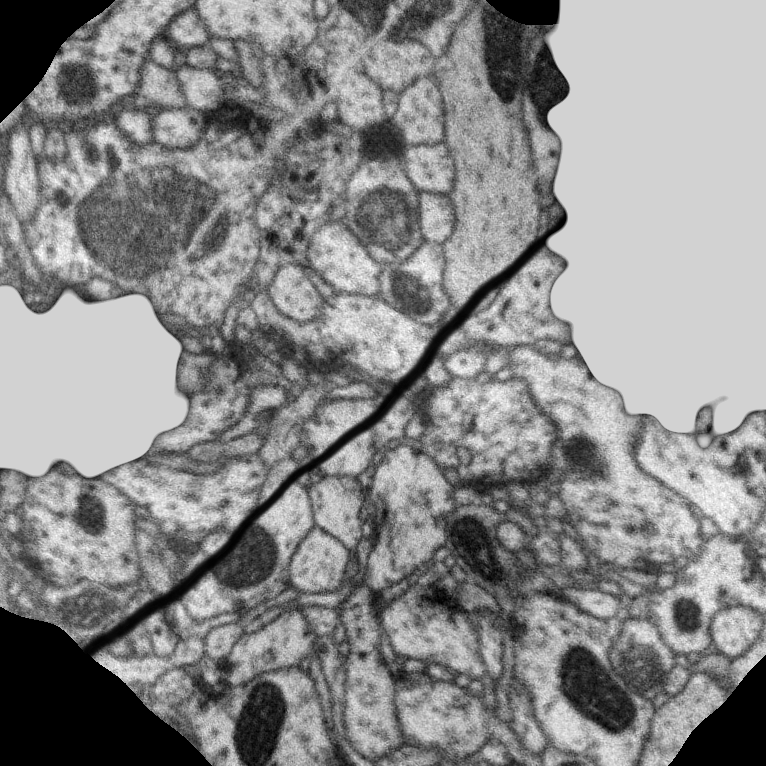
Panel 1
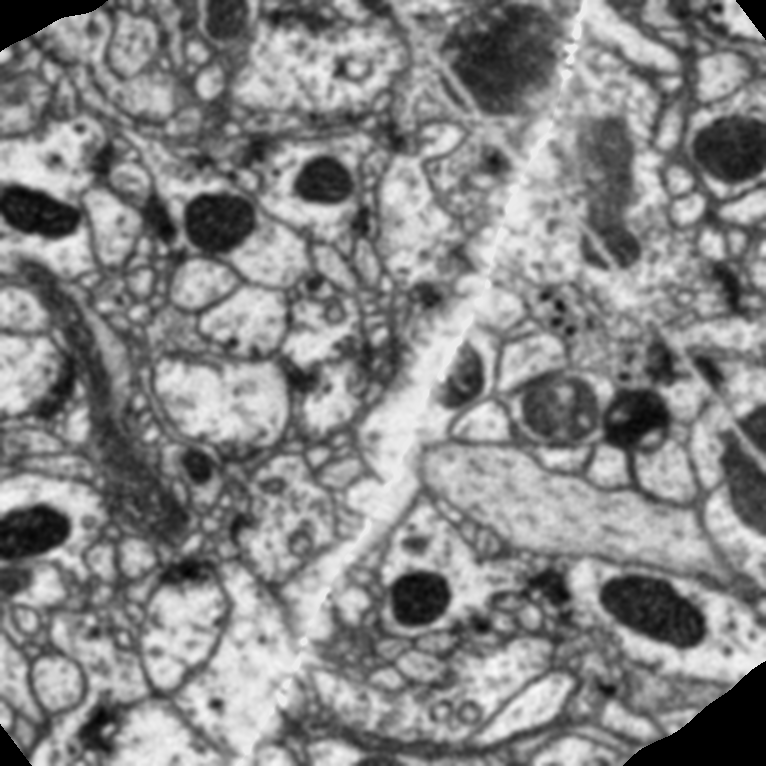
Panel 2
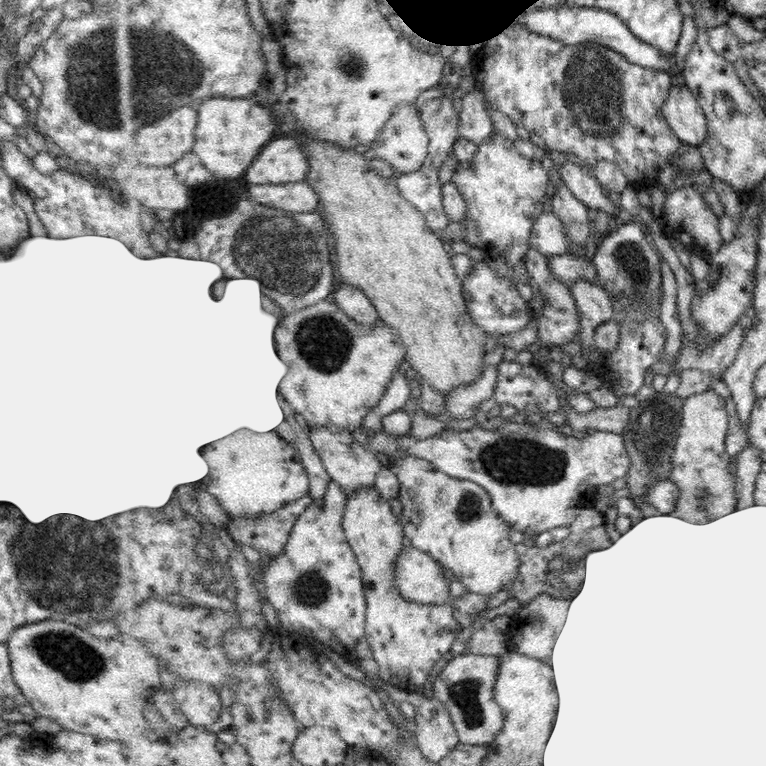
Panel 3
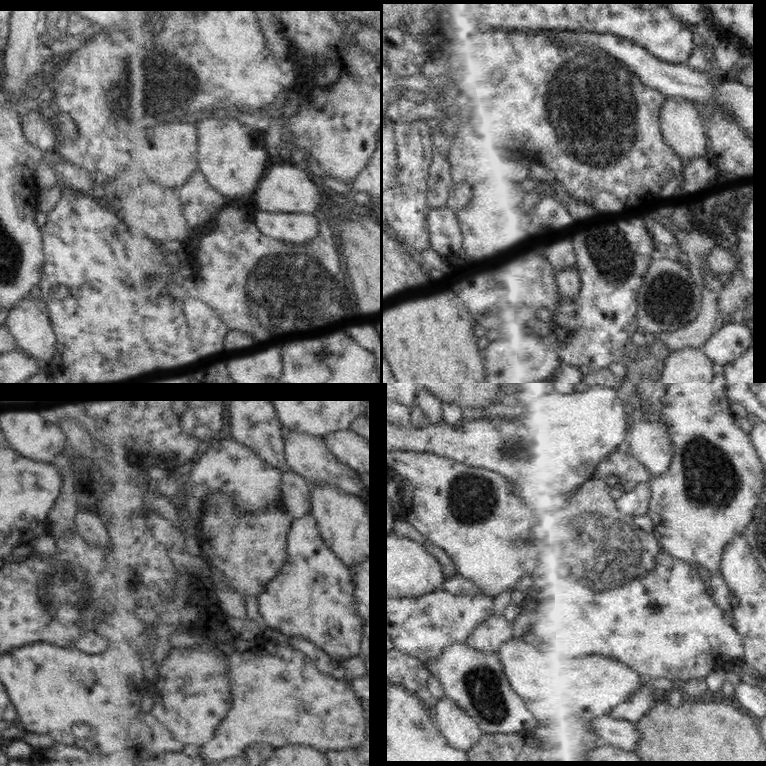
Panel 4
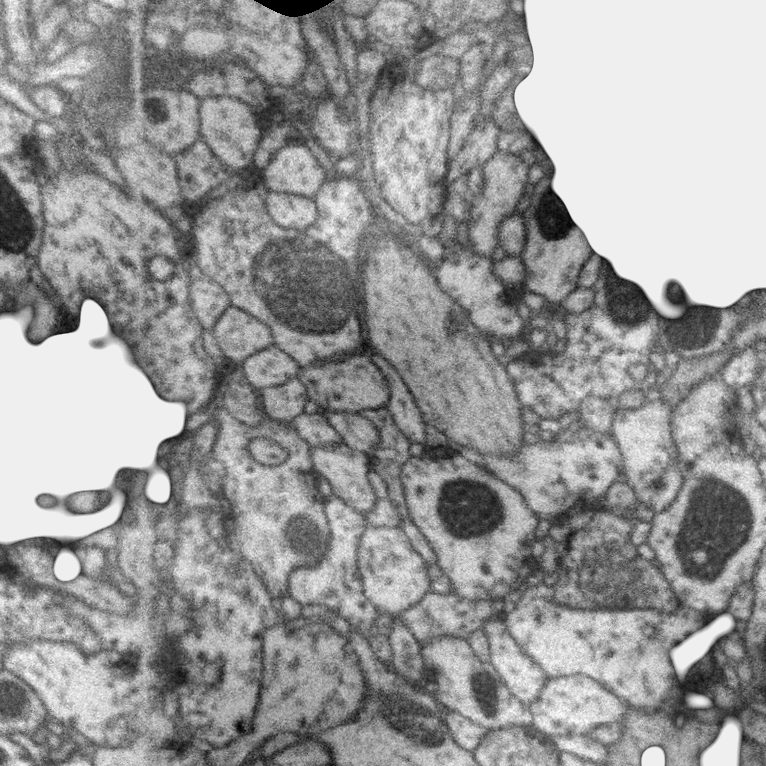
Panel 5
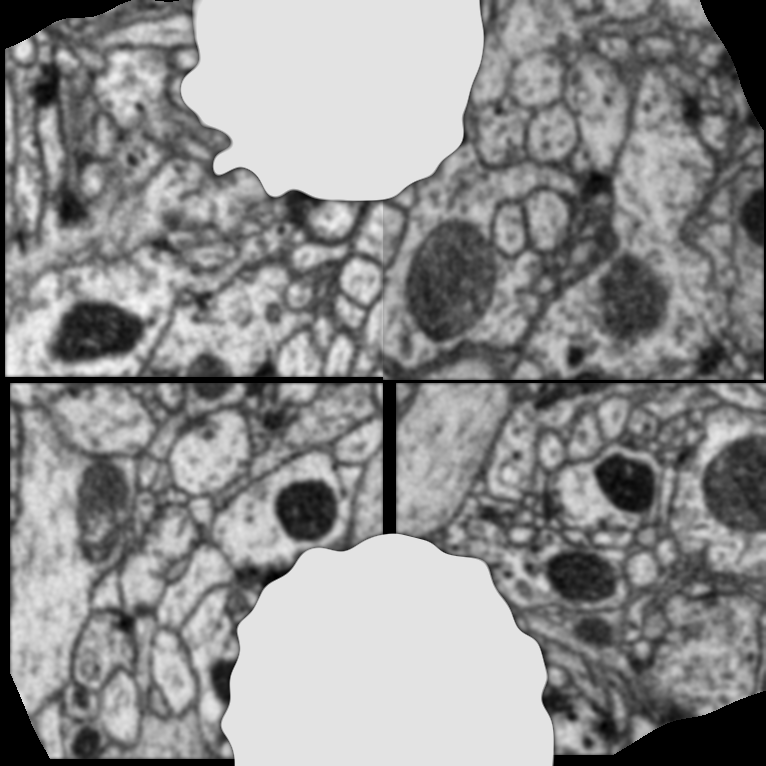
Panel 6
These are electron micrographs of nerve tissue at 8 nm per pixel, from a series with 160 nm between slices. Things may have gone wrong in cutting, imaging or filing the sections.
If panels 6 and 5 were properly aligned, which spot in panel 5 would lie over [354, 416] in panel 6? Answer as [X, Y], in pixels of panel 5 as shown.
[392, 428]

